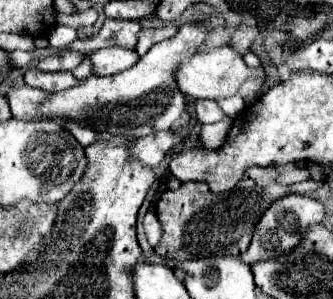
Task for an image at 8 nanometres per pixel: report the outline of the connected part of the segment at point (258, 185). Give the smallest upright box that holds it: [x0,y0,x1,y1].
[155,168,317,260]

